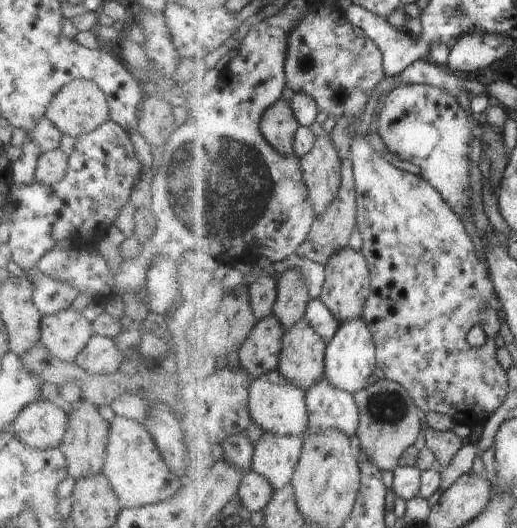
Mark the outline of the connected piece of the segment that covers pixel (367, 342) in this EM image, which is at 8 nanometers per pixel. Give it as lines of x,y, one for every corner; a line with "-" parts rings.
364,318
341,325
338,335
329,343
326,377
339,390
359,394
367,390
371,376
379,372
378,347

